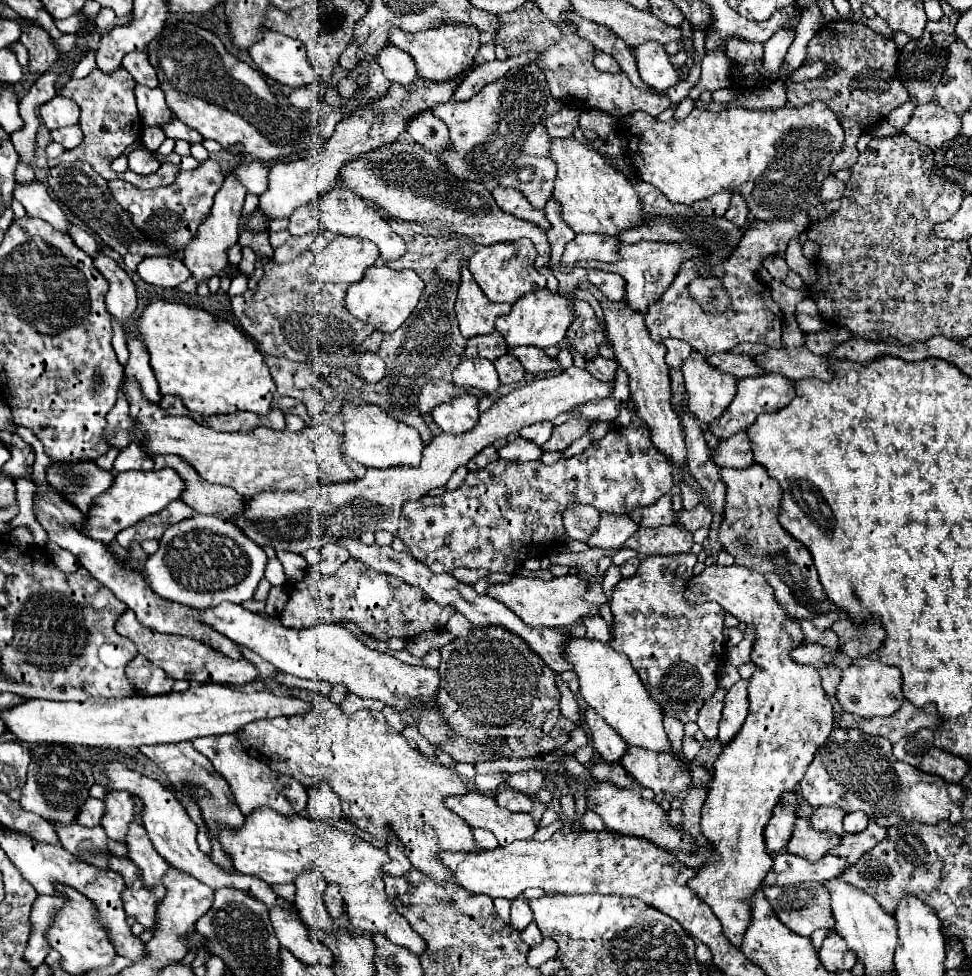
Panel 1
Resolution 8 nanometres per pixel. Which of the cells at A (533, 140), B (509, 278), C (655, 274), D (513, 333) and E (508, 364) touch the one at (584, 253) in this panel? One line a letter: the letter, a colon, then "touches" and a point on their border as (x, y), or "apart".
A: apart
B: apart
C: touches (617, 254)
D: apart
E: apart

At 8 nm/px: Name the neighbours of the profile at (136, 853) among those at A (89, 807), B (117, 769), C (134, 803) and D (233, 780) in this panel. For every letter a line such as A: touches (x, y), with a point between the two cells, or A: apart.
A: apart
B: touches (154, 846)
C: touches (126, 831)
D: apart

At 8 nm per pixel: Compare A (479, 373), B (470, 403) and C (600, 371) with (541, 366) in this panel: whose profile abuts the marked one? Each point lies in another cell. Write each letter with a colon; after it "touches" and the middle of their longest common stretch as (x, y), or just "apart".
A: apart
B: apart
C: apart

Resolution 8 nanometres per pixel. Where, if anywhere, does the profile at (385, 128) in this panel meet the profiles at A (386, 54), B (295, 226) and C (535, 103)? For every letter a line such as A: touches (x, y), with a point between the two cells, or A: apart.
A: touches (404, 84)
B: touches (299, 206)
C: touches (439, 103)

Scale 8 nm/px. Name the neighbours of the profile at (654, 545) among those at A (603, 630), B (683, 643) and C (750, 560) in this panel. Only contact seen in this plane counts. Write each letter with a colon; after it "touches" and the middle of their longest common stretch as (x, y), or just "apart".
A: apart
B: touches (665, 554)
C: apart

